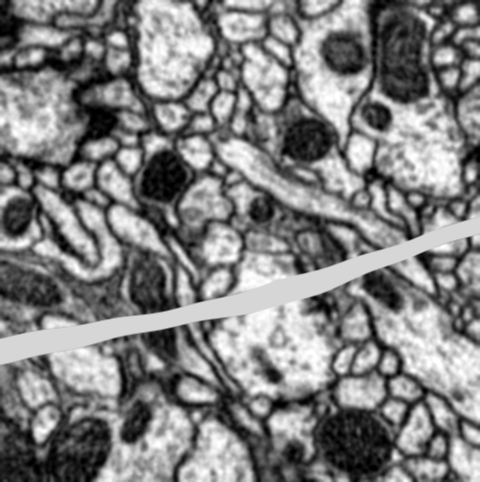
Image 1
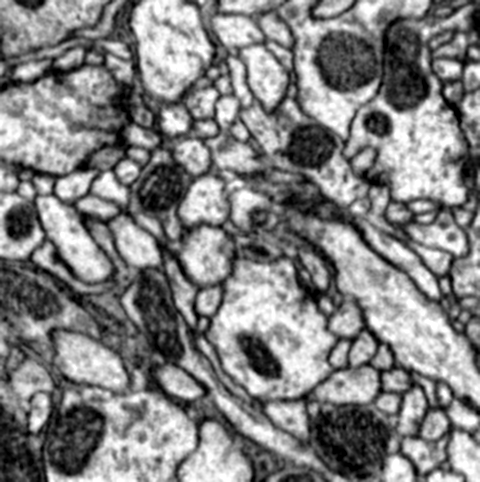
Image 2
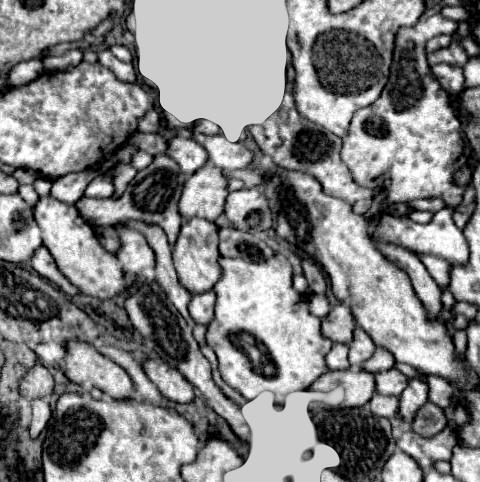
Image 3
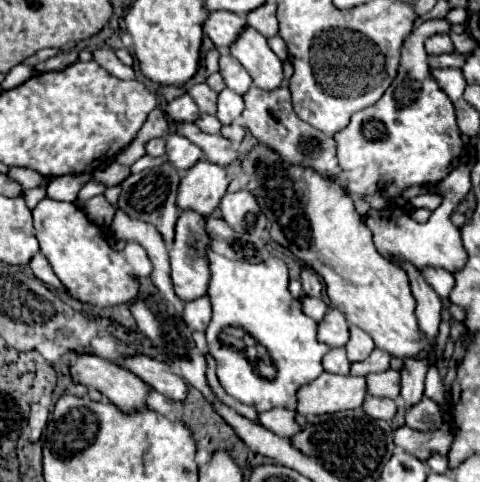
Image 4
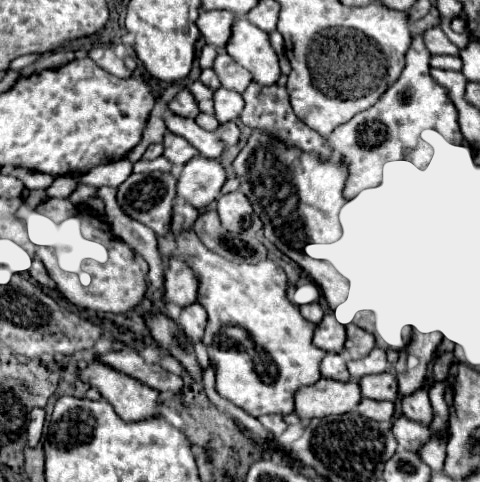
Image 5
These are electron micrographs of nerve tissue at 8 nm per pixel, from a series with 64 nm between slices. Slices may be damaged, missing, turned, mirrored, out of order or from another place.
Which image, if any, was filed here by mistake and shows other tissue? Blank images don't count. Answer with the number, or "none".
none

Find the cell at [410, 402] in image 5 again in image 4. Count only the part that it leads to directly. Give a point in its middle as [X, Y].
[425, 416]

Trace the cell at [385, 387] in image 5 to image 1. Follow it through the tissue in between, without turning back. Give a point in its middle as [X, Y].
[400, 387]

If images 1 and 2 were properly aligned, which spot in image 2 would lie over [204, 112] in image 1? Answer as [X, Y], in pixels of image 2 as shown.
[206, 119]

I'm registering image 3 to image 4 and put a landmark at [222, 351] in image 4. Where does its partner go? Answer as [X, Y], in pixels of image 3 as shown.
[222, 351]

